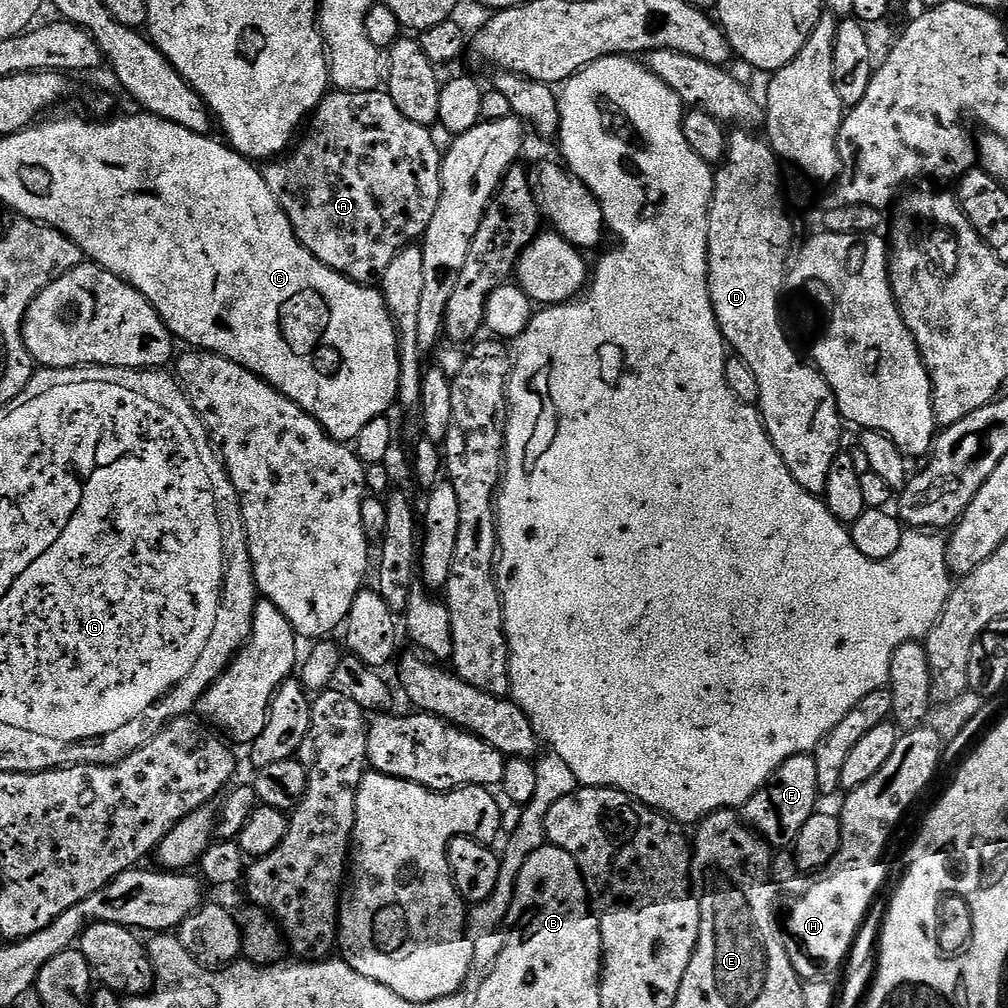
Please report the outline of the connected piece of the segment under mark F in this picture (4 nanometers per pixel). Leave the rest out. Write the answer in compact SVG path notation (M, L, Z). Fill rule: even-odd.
M814 755L791 756L770 779L742 805L742 819L753 832L764 839L776 850L788 850L795 845L798 834L802 834L802 826L810 822L810 818L818 810L816 799L822 793L818 786L818 766L814 766Z

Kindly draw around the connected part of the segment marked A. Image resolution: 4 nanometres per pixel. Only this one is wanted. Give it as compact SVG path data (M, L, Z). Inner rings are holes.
M336 90L325 96L324 101L312 113L307 121L306 131L299 137L300 145L298 145L298 140L287 158L276 158L263 165L264 181L266 186L270 186L270 194L274 194L274 198L278 198L278 206L282 206L286 218L290 218L290 226L294 230L298 242L302 242L302 246L306 246L306 250L310 250L310 254L314 254L314 258L318 258L326 267L333 268L335 272L340 272L346 279L352 280L356 284L372 286L379 281L382 274L386 274L386 266L390 266L390 262L394 262L394 254L398 254L402 249L423 237L426 226L430 226L430 218L434 218L434 210L438 210L442 148L436 145L432 131L431 127L418 122L410 122L410 118L406 118L406 114L402 114L402 110L398 110L398 106L394 106L387 91L342 92Z

